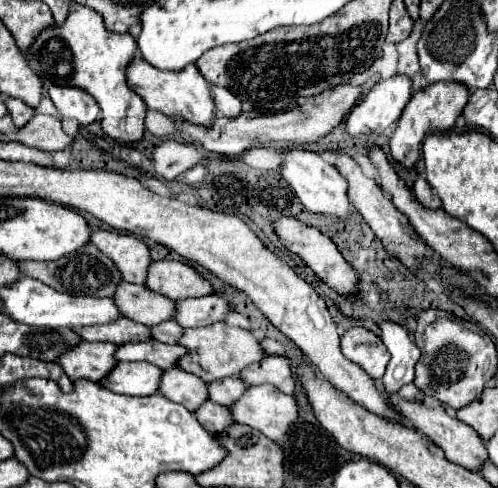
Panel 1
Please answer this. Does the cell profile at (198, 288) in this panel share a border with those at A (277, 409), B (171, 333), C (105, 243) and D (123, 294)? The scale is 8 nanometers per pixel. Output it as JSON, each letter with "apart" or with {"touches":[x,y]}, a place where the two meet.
{"A":"apart","B":"apart","C":{"touches":[147,271]},"D":{"touches":[159,293]}}

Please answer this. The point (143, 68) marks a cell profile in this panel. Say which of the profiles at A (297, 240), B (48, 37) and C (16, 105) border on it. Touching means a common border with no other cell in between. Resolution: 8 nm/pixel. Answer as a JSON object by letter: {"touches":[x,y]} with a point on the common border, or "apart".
{"A":"apart","B":{"touches":[130,85]},"C":"apart"}

